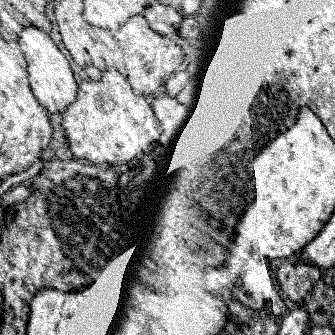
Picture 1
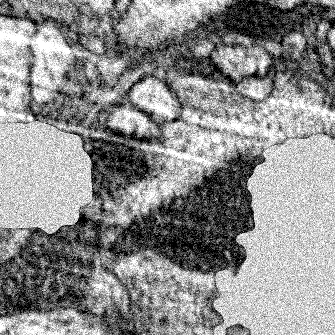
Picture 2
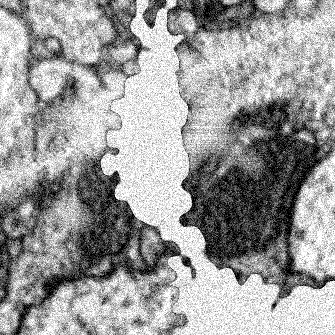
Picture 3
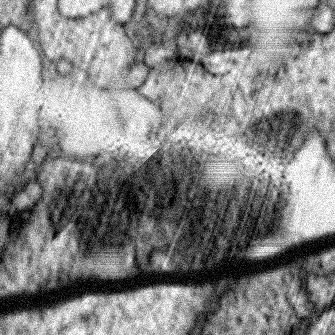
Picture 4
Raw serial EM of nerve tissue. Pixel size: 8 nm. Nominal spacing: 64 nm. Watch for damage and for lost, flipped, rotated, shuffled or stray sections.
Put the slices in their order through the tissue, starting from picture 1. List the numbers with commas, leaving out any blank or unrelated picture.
1, 4, 3, 2

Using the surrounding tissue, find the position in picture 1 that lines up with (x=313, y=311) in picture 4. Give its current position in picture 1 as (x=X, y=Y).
(x=283, y=308)

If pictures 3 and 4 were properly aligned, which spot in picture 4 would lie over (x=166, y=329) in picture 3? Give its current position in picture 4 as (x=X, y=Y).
(x=151, y=300)

